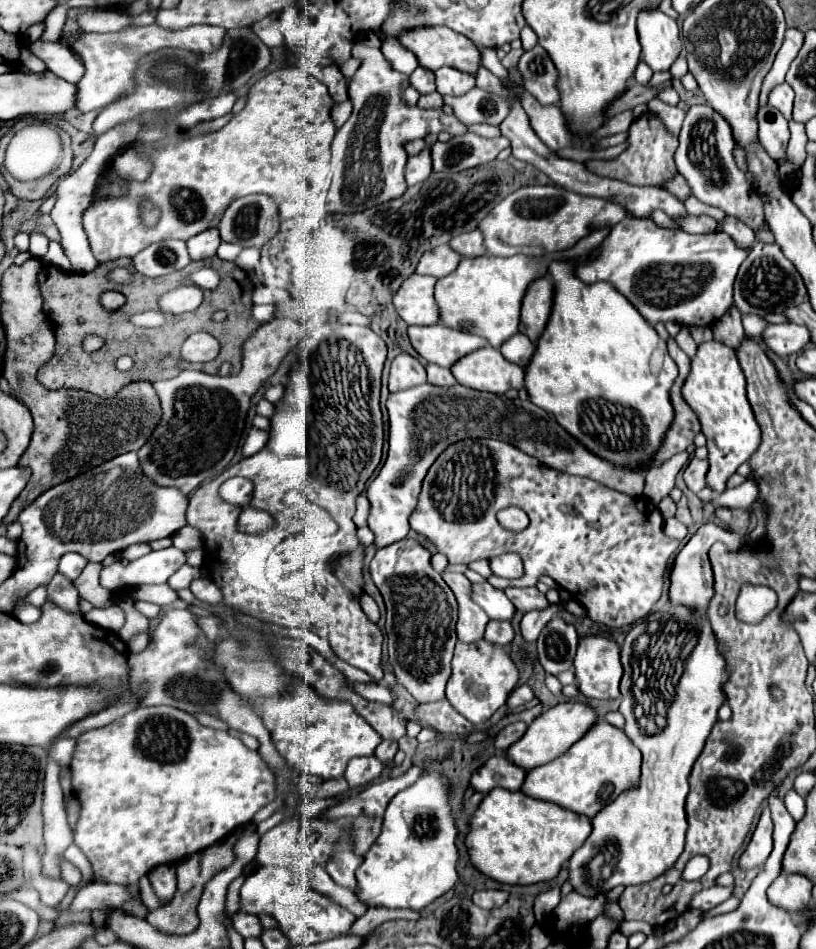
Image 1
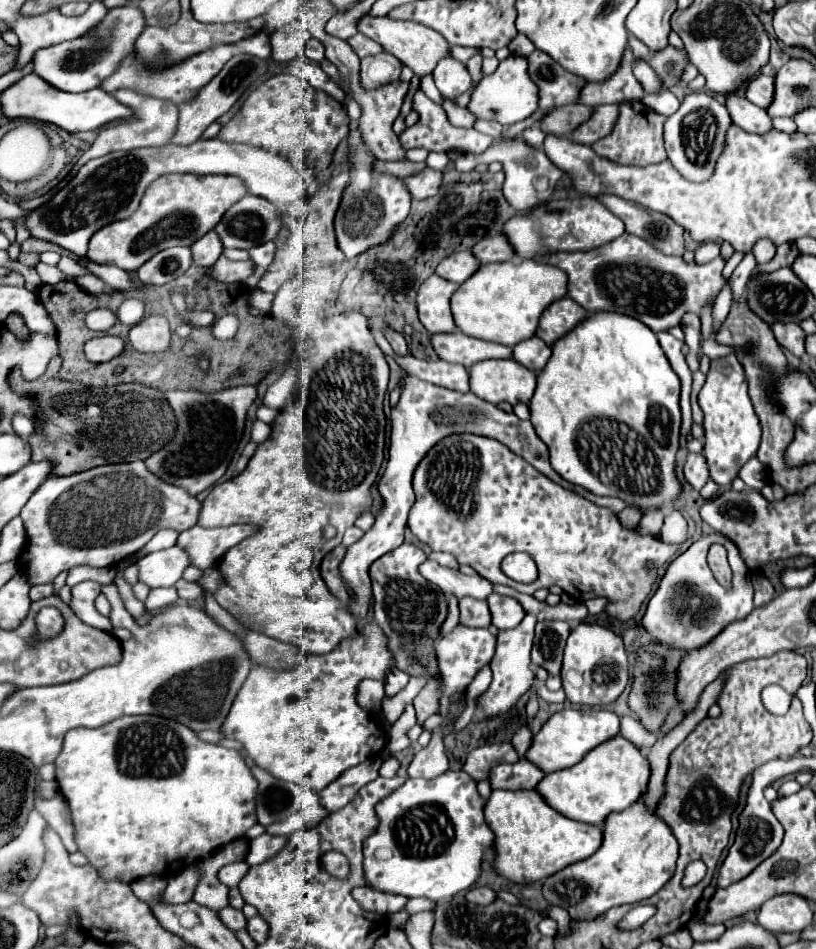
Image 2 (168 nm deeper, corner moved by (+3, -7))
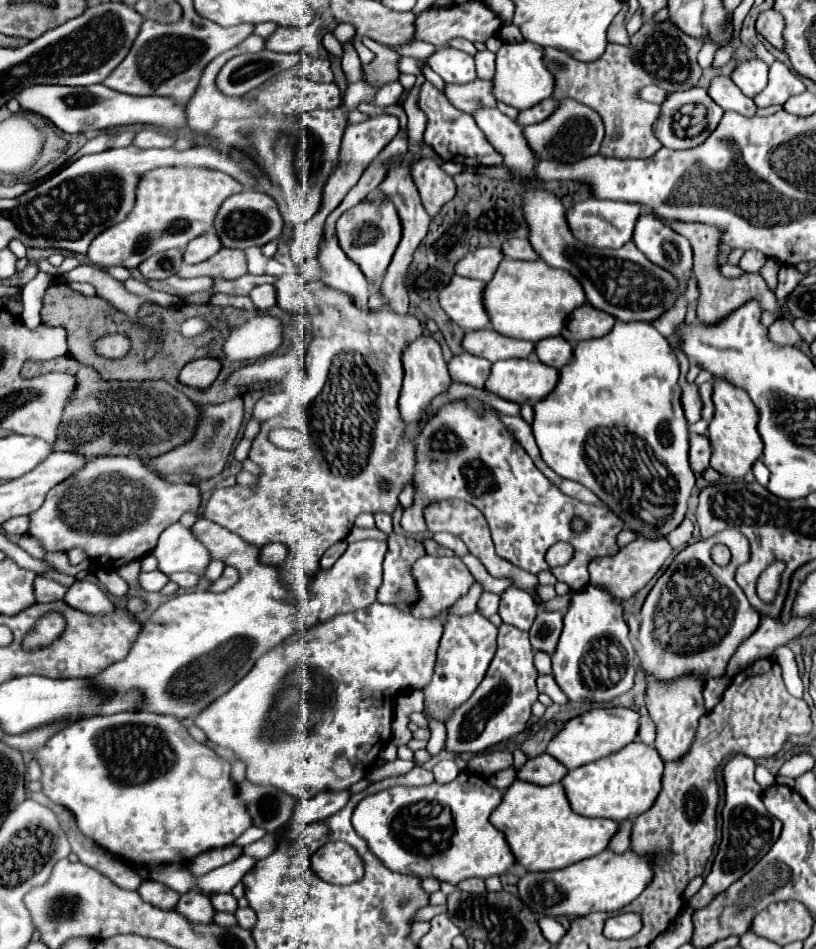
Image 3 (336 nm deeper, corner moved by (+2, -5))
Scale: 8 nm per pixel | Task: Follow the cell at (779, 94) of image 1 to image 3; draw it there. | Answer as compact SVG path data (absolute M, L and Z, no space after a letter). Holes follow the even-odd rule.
M753 58L753 60L747 60L743 62L731 76L731 80L739 86L739 90L745 94L745 96L757 96L757 92L761 92L767 84L767 64Z

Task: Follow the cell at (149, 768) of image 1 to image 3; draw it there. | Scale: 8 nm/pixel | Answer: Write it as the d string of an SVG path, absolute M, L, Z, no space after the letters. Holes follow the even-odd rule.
M145 710L137 712L119 712L117 716L93 716L89 720L81 720L79 724L73 724L55 736L49 738L49 742L35 754L35 760L39 760L43 768L43 794L49 796L55 804L61 804L69 808L75 818L79 830L91 838L95 844L105 848L107 852L123 858L129 864L187 864L195 856L211 850L211 848L223 848L233 844L249 826L253 826L253 820L249 820L249 814L245 812L245 804L241 804L241 796L237 796L237 786L231 778L231 762L221 758L215 750L209 746L197 742L191 738L187 728L173 716L161 716Z

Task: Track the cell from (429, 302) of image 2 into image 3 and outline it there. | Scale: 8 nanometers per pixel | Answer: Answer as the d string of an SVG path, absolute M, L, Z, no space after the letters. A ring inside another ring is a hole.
M453 276L453 280L449 280L449 284L439 292L439 306L449 316L449 320L453 320L465 332L491 328L481 304L483 288L485 282Z

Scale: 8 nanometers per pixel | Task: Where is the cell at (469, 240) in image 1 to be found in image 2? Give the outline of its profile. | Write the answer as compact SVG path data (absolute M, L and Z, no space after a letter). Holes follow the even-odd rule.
M494 236L494 238L484 238L480 240L472 252L480 262L504 262L504 260L514 260L516 252L512 250L512 244L508 242L506 236Z

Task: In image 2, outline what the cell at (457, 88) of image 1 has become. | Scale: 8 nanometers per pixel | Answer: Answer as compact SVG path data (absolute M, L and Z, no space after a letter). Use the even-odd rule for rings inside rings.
M448 56L448 58L442 58L438 62L438 66L434 68L432 72L434 76L434 82L440 90L442 96L446 98L456 98L460 96L462 92L466 92L472 84L472 78L468 74L468 68L466 64L462 64L460 60Z

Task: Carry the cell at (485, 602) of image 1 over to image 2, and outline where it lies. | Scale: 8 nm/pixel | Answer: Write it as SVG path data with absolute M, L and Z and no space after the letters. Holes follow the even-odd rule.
M492 594L488 598L488 604L490 604L490 612L492 612L492 624L498 630L516 628L522 622L522 618L526 616L522 604L510 596Z

